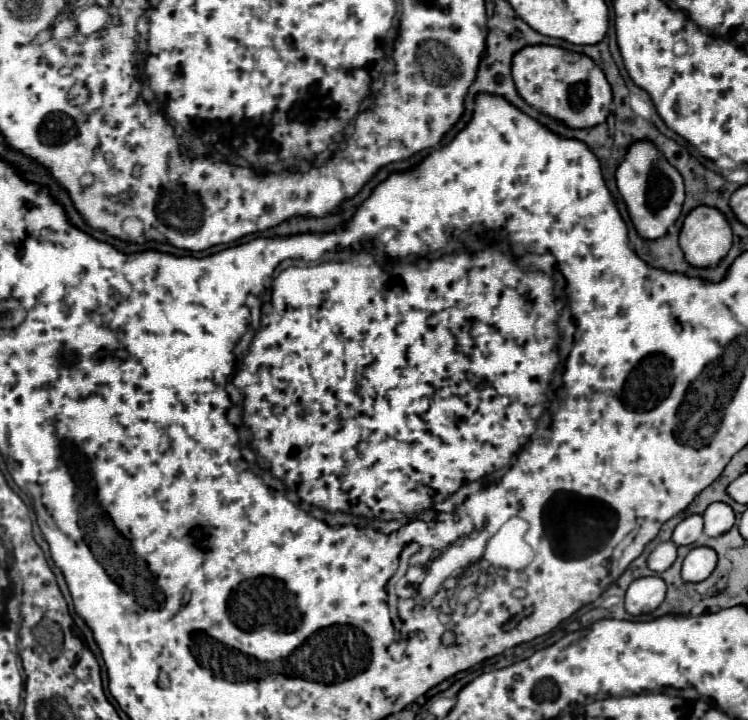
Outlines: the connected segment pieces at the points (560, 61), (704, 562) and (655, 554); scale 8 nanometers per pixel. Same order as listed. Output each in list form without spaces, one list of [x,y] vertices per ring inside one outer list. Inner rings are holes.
[[[525,46],[525,52],[517,52],[517,56],[513,58],[513,80],[517,84],[519,96],[533,110],[537,110],[539,114],[545,114],[553,120],[563,122],[567,128],[573,128],[573,130],[593,128],[593,126],[605,122],[605,118],[609,116],[611,102],[613,102],[611,88],[605,80],[605,74],[601,72],[601,68],[585,54],[577,54],[571,50],[557,48],[557,46]]]
[[[699,546],[693,548],[683,562],[681,568],[681,578],[683,582],[701,582],[705,578],[709,578],[709,574],[713,572],[713,568],[717,566],[717,554],[711,548]]]
[[[661,542],[647,558],[647,566],[653,572],[663,572],[665,568],[669,568],[677,558],[677,546],[673,542]]]

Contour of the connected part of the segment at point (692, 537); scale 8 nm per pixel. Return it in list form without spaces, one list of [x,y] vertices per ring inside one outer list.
[[[697,514],[697,516],[687,516],[683,522],[677,524],[677,528],[673,530],[673,542],[677,546],[683,546],[683,544],[693,544],[703,532],[703,518]]]

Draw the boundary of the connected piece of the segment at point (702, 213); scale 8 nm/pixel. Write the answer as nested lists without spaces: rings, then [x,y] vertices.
[[[697,208],[685,218],[679,244],[691,266],[713,268],[731,250],[731,236],[731,228],[719,210]]]

